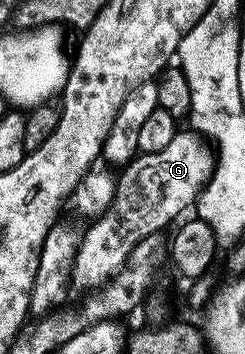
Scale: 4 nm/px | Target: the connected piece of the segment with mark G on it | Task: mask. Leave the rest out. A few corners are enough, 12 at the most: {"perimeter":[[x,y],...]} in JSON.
{"perimeter":[[194,131],[118,173],[69,277],[95,290],[194,205],[215,156]]}

